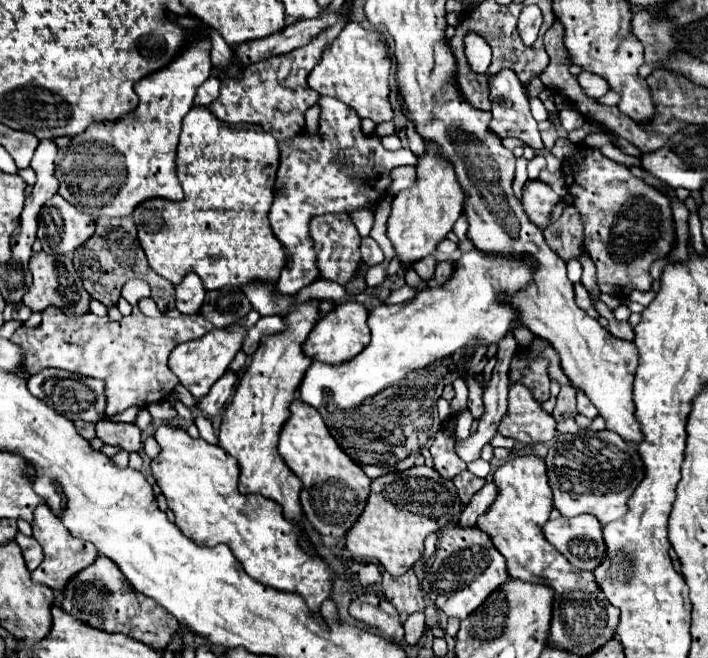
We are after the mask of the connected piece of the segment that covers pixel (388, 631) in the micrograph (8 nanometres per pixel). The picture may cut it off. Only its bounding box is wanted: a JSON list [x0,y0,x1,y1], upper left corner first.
[349,593,403,641]

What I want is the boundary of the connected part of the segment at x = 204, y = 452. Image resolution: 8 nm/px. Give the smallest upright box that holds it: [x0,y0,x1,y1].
[151,425,335,613]

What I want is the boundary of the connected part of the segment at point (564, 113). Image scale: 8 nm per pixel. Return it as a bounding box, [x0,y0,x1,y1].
[559,107,585,131]

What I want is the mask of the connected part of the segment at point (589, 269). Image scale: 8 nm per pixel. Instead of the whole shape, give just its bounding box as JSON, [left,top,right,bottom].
[581,251,599,299]

